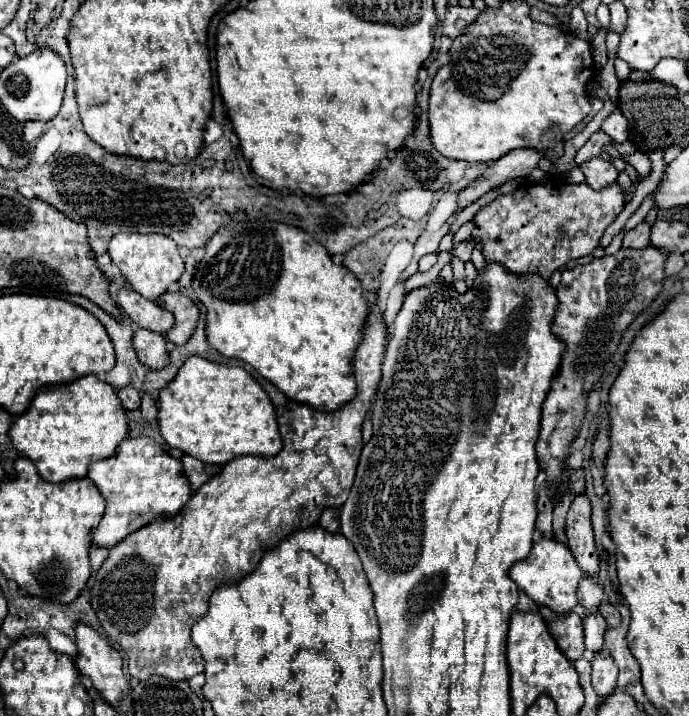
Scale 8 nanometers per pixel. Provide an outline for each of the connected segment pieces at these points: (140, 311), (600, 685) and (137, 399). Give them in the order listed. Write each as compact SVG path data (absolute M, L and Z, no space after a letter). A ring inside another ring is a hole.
M123 286L117 292L117 306L127 312L127 316L139 326L147 328L159 334L165 334L173 326L173 314L167 312L165 308L157 306L155 302L143 298L129 286Z
M595 654L591 658L591 666L593 666L591 686L597 692L597 696L605 700L617 688L617 666L609 654Z
M127 386L127 388L121 388L117 394L119 394L119 400L121 400L125 410L137 410L139 408L139 404L141 404L141 392L139 390Z

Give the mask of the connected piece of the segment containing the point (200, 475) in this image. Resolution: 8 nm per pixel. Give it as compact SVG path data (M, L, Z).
M183 454L183 456L181 456L181 462L183 462L183 470L185 470L185 476L187 476L193 492L195 492L203 482L207 482L213 474L217 474L217 472L221 470L221 466L203 464L203 462L191 458L189 454Z

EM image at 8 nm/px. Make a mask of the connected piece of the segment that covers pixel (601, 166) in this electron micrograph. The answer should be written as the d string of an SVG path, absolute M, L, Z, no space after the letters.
M591 158L583 164L579 164L579 168L583 170L587 184L595 190L601 190L601 188L613 184L617 180L617 174L619 174L617 168L603 158Z

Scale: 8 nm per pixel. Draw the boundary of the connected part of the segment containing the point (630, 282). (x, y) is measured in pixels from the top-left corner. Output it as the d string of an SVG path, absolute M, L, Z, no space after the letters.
M621 248L613 256L595 258L589 264L563 270L561 284L557 288L559 310L555 314L553 332L567 344L567 350L563 354L559 374L543 402L541 432L535 446L541 468L547 472L547 480L551 484L561 486L563 460L569 454L569 444L581 428L587 406L585 398L599 380L603 364L609 362L609 356L615 352L623 330L659 294L665 280L665 260L667 252L659 252L659 248Z

